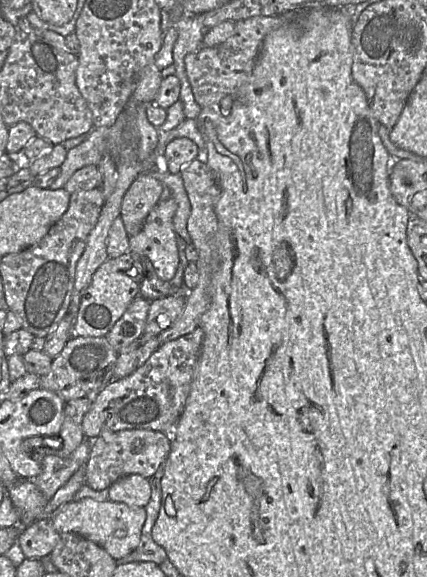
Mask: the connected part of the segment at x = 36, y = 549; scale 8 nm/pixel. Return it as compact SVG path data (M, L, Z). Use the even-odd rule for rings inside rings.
M40 518L22 527L17 542L25 558L42 560L50 555L58 539L52 518Z

